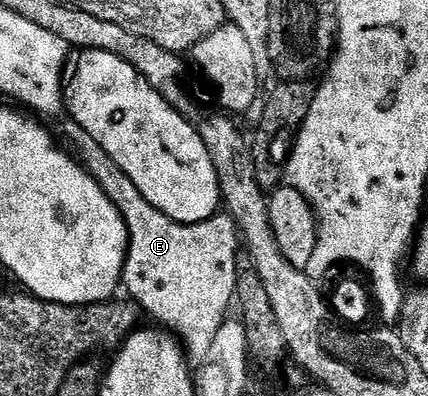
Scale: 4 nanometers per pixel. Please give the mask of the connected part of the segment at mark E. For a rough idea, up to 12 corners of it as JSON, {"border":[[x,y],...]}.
{"border":[[84,126],[71,149],[128,229],[123,289],[199,368],[242,250],[224,212],[148,203]]}

